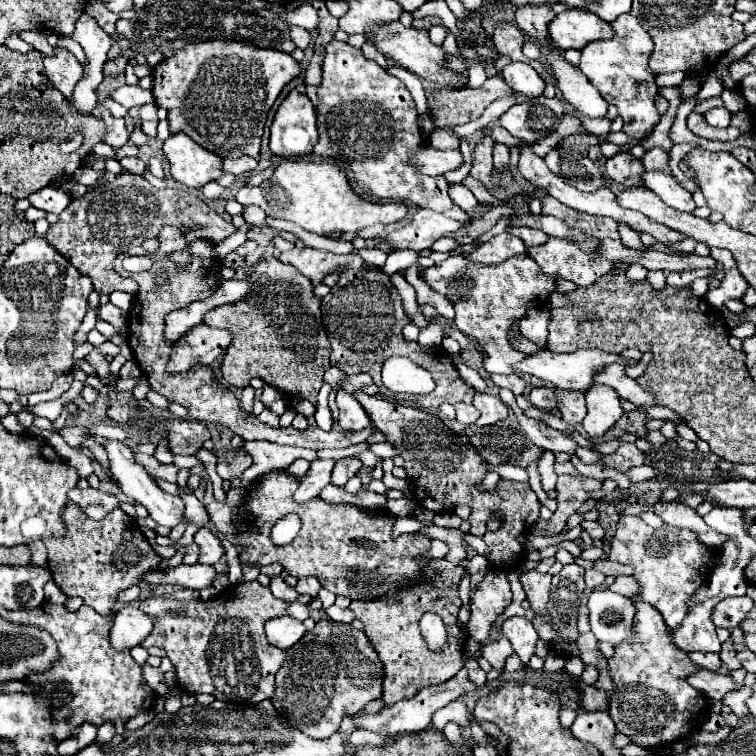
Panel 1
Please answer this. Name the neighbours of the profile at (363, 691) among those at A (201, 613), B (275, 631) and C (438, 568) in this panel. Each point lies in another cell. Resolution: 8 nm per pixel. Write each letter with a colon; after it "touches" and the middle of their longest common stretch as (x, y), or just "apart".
A: touches (277, 672)
B: touches (297, 642)
C: touches (378, 658)

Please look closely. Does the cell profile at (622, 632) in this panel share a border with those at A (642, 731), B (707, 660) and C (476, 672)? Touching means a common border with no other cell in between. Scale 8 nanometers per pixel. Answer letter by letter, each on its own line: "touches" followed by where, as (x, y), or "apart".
A: touches (632, 623)
B: apart
C: apart

